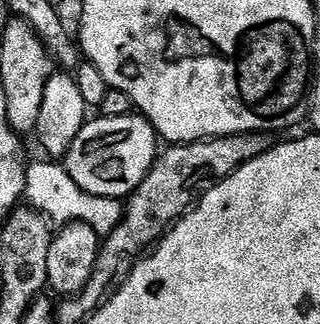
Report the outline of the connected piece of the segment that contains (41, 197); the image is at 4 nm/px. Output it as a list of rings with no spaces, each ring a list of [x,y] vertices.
[[[31,163],[27,167],[24,200],[29,207],[33,208],[35,212],[42,213],[54,226],[85,224],[102,238],[109,236],[112,230],[116,230],[116,226],[122,221],[124,211],[121,199],[105,196],[94,197],[92,194],[80,190],[80,186],[76,186],[76,182],[72,182],[72,178],[61,163],[46,163],[50,164]]]

